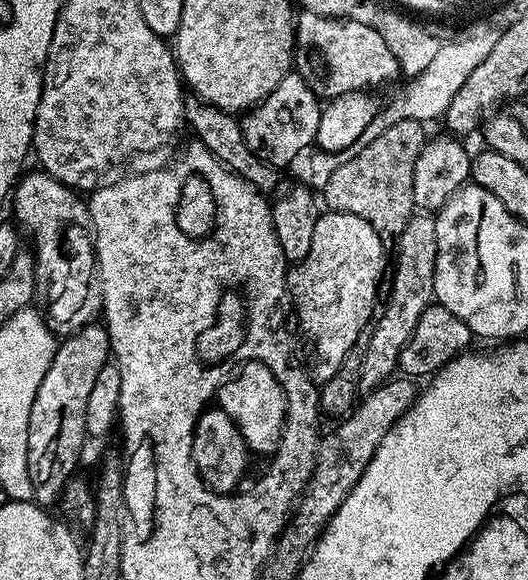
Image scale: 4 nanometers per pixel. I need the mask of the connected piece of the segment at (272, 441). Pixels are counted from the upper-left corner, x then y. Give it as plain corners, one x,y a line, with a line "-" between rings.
260,360
243,362
234,374
224,380
217,393
217,404
236,423
252,453
266,452
266,454
271,454
275,451
281,438
283,423
286,420
286,396
279,379

